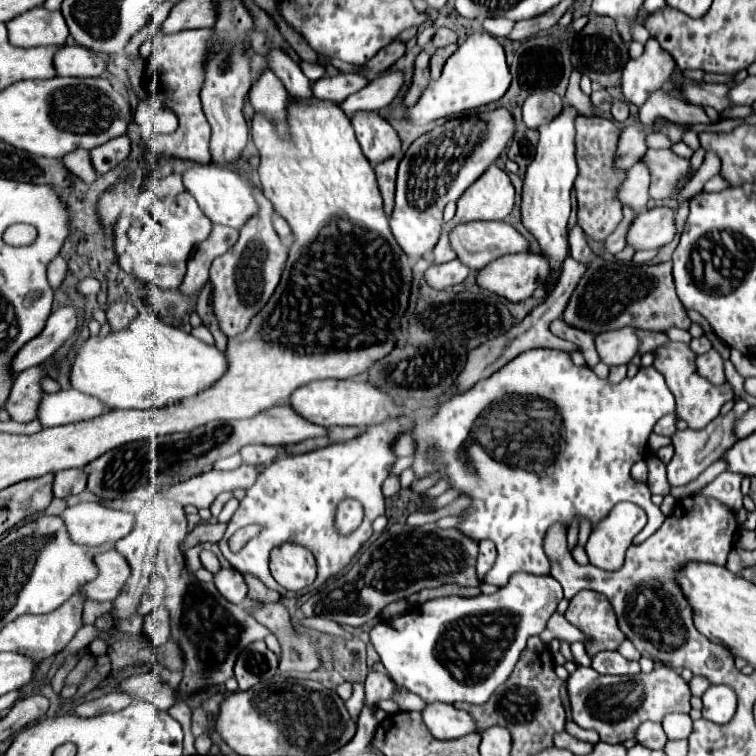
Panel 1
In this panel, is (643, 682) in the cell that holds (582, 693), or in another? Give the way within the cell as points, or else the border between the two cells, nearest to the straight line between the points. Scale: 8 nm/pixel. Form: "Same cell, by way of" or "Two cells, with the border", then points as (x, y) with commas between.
Same cell, by way of (612, 691)

